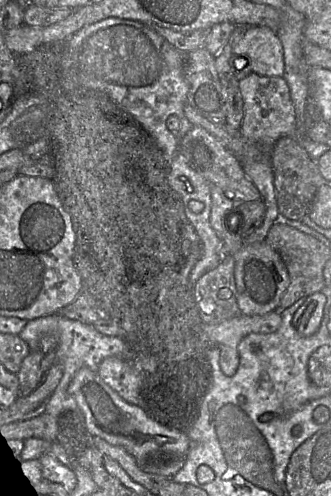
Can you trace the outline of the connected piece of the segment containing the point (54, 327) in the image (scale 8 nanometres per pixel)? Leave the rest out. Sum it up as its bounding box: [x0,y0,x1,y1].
[18,314,134,420]

